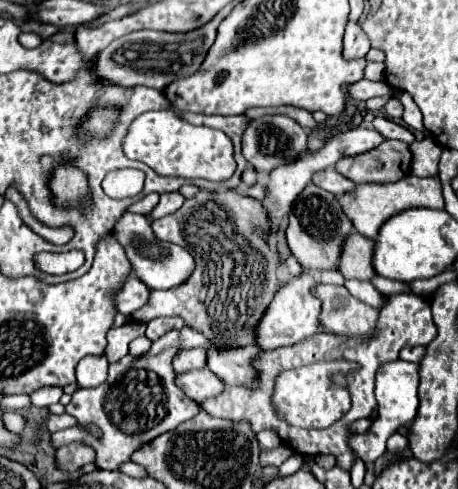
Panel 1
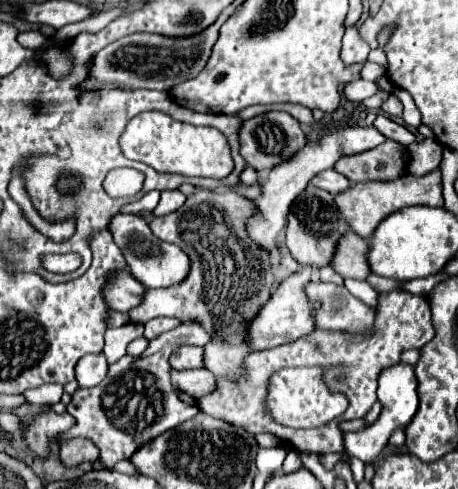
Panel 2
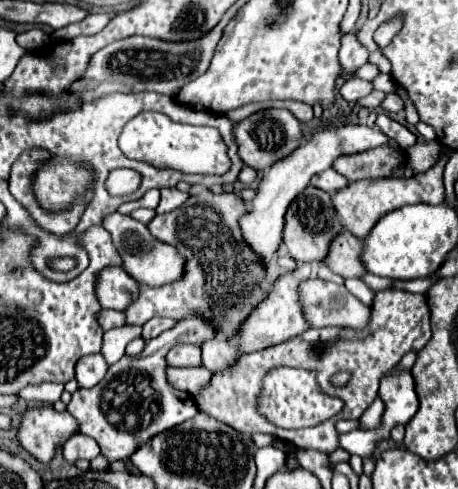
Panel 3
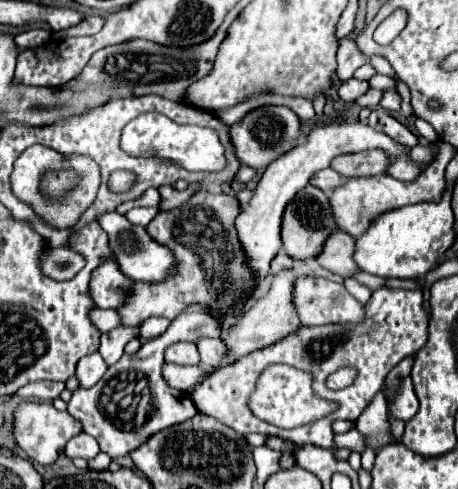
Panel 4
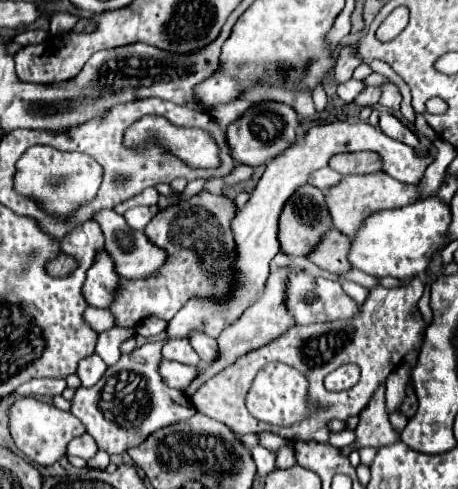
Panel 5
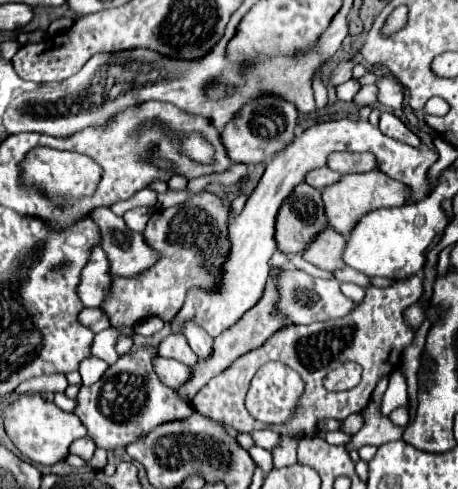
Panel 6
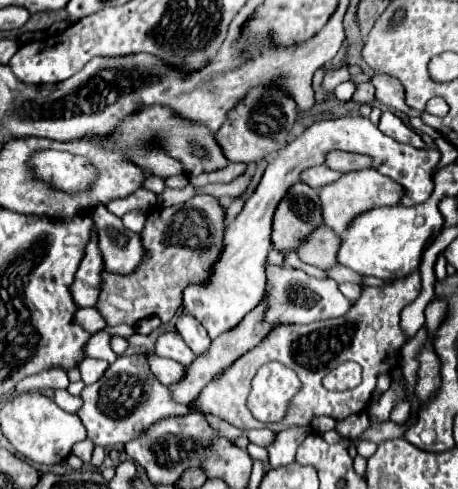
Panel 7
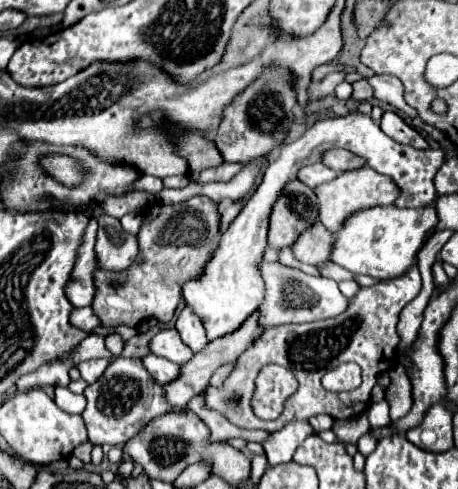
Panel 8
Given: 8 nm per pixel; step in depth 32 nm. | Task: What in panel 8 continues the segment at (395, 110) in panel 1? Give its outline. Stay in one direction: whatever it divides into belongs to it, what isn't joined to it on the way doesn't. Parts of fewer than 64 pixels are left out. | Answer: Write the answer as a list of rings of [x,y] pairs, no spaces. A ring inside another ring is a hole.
[[[374,74],[372,78],[368,78],[368,84],[374,88],[374,98],[392,104],[394,108],[406,112],[409,117],[416,117],[418,115],[416,109],[408,106],[404,102],[404,86],[398,78],[394,76],[386,76],[386,74]]]

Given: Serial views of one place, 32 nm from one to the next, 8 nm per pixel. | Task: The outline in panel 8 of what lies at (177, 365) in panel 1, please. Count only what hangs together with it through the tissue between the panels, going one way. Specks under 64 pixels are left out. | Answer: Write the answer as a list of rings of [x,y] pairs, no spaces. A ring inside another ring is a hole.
[[[164,328],[150,340],[150,352],[156,356],[162,356],[166,360],[172,360],[174,364],[186,364],[192,358],[192,350],[188,344],[182,342],[176,328]]]

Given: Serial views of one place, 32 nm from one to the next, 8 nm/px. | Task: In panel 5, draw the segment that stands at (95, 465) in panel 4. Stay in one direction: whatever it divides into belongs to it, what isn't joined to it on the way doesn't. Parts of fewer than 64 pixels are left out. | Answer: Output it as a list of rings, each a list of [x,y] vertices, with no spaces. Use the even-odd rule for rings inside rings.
[[[98,450],[95,456],[87,462],[87,465],[93,469],[105,470],[109,461],[108,453],[103,450]]]

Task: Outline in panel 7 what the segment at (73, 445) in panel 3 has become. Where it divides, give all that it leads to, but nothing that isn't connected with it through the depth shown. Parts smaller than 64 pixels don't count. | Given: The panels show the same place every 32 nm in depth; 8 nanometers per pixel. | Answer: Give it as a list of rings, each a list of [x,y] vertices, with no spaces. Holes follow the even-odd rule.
[[[84,440],[84,442],[76,444],[76,448],[72,448],[72,454],[76,454],[80,460],[84,460],[88,464],[90,456],[92,456],[92,450],[94,450],[94,444],[90,440]]]

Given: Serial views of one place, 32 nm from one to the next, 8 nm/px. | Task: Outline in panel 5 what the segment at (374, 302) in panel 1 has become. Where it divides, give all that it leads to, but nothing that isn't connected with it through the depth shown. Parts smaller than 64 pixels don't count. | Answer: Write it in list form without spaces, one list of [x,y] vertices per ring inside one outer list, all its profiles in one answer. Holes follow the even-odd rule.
[[[342,282],[342,288],[344,288],[344,292],[346,292],[354,302],[358,302],[358,304],[362,304],[362,302],[366,300],[366,296],[368,296],[368,290],[366,290],[366,288],[362,288],[362,286],[358,286],[358,284],[352,284],[352,282]]]

